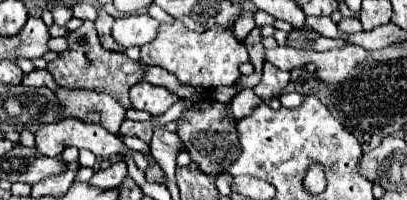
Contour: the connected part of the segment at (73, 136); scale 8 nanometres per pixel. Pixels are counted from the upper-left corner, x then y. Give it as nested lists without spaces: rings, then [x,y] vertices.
[[[69,118],[69,120],[61,120],[61,122],[55,122],[55,124],[45,124],[41,126],[41,130],[35,132],[35,138],[37,138],[37,144],[35,148],[45,154],[45,156],[59,156],[67,146],[77,146],[77,148],[87,148],[91,150],[95,156],[101,156],[101,158],[115,158],[115,156],[133,156],[137,168],[141,172],[147,172],[149,168],[149,154],[143,154],[143,152],[137,152],[137,150],[131,150],[127,148],[115,134],[109,134],[103,126],[93,126],[93,124],[85,124],[85,122],[79,122],[75,118]]]

